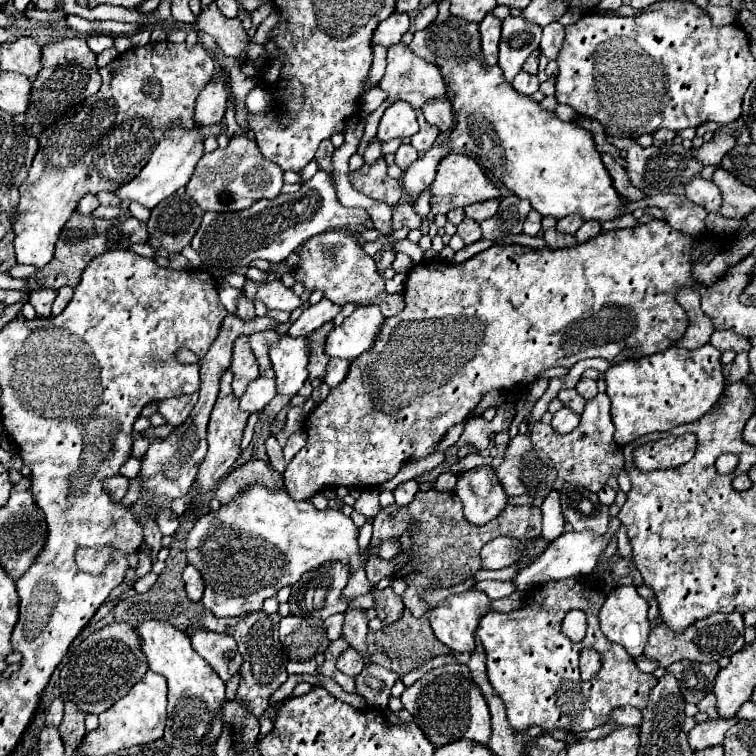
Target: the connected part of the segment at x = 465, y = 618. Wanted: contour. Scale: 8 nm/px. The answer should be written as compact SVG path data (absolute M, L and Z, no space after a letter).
M464 591L446 597L430 611L430 627L434 635L452 651L474 651L476 627L490 613L490 597L482 591Z

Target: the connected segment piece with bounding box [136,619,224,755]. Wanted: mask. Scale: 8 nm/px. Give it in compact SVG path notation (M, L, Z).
M144 621L136 627L142 651L148 657L150 671L160 673L168 681L168 723L164 741L188 753L198 753L204 745L216 743L222 733L220 705L224 701L224 681L218 673L192 649L190 637L166 621Z

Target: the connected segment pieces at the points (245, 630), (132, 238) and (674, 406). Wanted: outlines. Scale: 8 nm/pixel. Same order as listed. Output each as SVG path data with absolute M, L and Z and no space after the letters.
M204 611L202 621L200 621L200 625L204 629L216 631L216 633L226 633L236 639L240 655L244 659L244 663L240 667L240 683L242 685L238 687L236 699L244 699L244 704L257 719L267 709L270 696L288 677L288 673L286 673L288 657L278 639L278 621L280 621L278 613L268 615L264 611L254 611L244 617L224 617L224 619L216 619L208 611Z
M74 213L72 219L64 225L64 229L60 233L60 239L58 239L56 251L54 251L54 259L46 267L42 267L38 271L38 275L34 275L34 279L38 279L42 283L42 287L50 287L50 289L60 289L64 285L74 287L80 281L80 275L82 275L86 263L92 261L96 255L102 255L110 249L134 249L138 255L154 257L154 249L146 243L148 241L146 225L144 225L144 235L142 235L142 225L144 223L140 223L134 217L128 221L118 221L118 219L94 219L92 215Z
M672 345L654 355L626 359L612 365L604 373L604 379L608 387L606 393L612 401L612 423L616 427L614 441L618 445L632 443L646 433L668 431L676 425L700 419L714 407L724 391L720 351L712 345L694 351Z

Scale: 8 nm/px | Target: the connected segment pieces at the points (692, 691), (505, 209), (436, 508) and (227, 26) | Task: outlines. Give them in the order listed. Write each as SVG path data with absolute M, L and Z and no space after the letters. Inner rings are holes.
M678 661L668 667L670 673L676 675L680 683L680 691L686 697L686 703L696 703L706 693L712 693L714 679L720 671L718 663L692 663L692 661Z
M508 195L508 197L500 199L496 217L490 217L480 223L484 239L496 239L496 237L508 235L508 233L512 233L512 235L522 233L522 223L530 211L532 211L530 203L516 195Z
M426 489L426 491L418 491L408 507L390 505L390 507L384 507L374 517L374 535L372 535L374 541L382 541L382 537L400 539L400 535L406 531L412 535L412 549L406 555L396 555L396 559L392 561L368 561L366 575L374 585L388 575L404 579L408 583L408 591L404 593L402 601L414 617L420 617L428 611L426 601L420 597L422 589L454 587L474 577L474 573L482 569L480 567L482 545L486 545L496 537L534 539L542 533L542 515L538 507L508 505L508 509L504 509L504 513L496 517L496 521L490 521L488 525L482 525L482 527L474 527L474 525L468 525L468 521L464 521L462 505L456 493ZM410 519L418 521L418 531L410 531Z
M216 3L208 5L206 9L202 9L202 13L198 15L196 21L198 29L212 35L214 41L220 45L220 49L228 55L228 57L242 57L248 51L250 45L250 37L242 27L240 19L228 19L224 17Z

